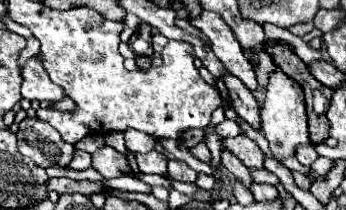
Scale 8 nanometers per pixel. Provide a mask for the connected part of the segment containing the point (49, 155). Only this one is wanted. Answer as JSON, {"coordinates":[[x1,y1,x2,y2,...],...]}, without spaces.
{"coordinates":[[23,119,17,131,19,153,33,159,35,165,43,169,57,165,67,167,73,159,73,145,65,143,61,135,47,123,39,119]]}

